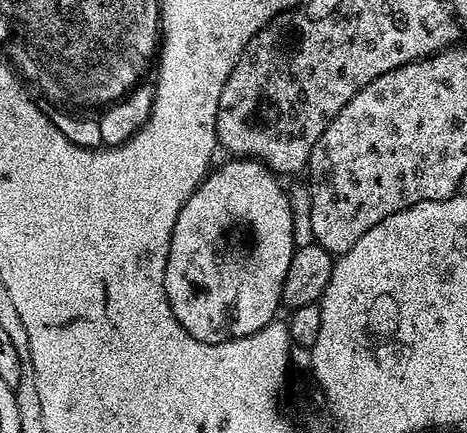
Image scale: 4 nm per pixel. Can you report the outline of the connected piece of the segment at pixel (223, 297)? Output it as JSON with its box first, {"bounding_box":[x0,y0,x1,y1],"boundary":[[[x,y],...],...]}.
{"bounding_box":[164,160,297,344],"boundary":[[[257,160],[229,161],[221,168],[213,167],[182,206],[166,262],[164,285],[170,306],[185,330],[204,344],[249,336],[277,319],[276,311],[282,308],[282,282],[286,282],[286,270],[290,270],[290,258],[297,249],[295,218],[285,186]]]}

